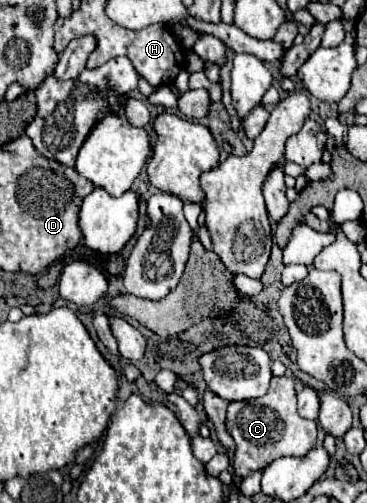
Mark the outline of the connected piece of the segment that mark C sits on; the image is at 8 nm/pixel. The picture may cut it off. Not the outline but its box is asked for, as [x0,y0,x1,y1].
[228,376,316,478]

